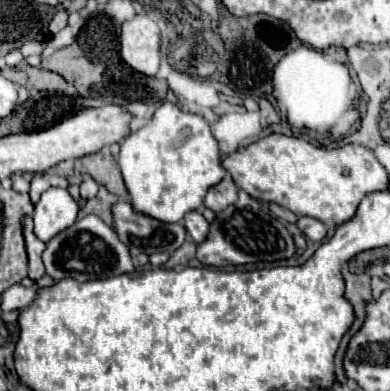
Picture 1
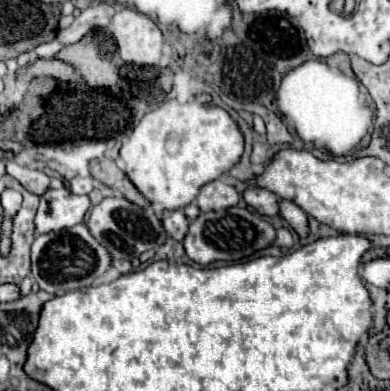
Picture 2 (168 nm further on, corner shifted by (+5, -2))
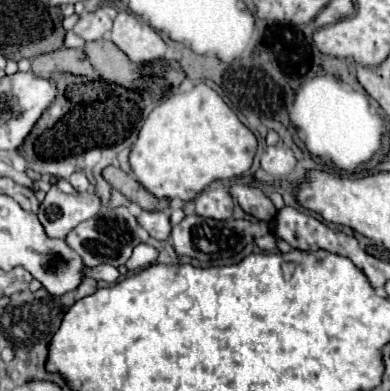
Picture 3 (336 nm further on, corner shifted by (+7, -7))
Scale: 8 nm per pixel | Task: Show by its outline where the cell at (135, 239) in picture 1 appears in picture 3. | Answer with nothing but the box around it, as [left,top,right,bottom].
[66,206,150,268]

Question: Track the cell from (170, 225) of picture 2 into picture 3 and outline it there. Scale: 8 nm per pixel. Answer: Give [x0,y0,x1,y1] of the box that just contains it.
[138,212,172,240]

